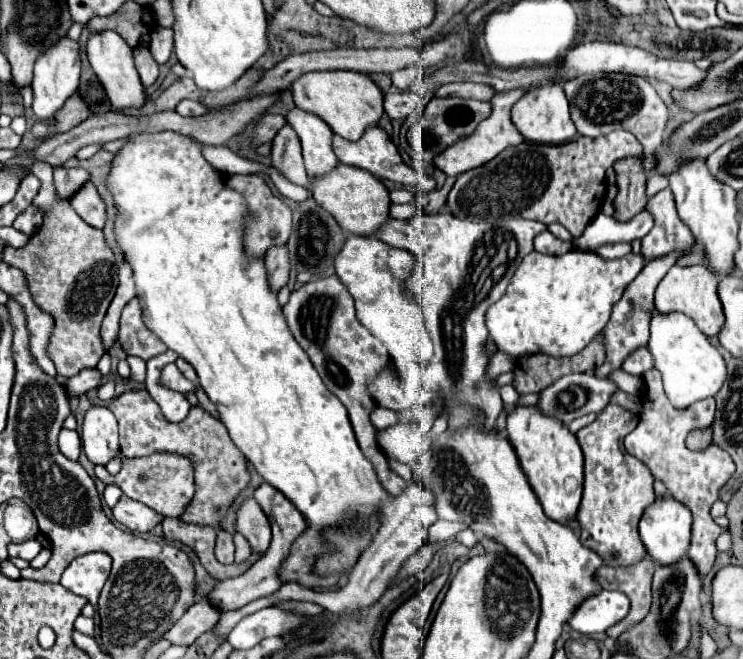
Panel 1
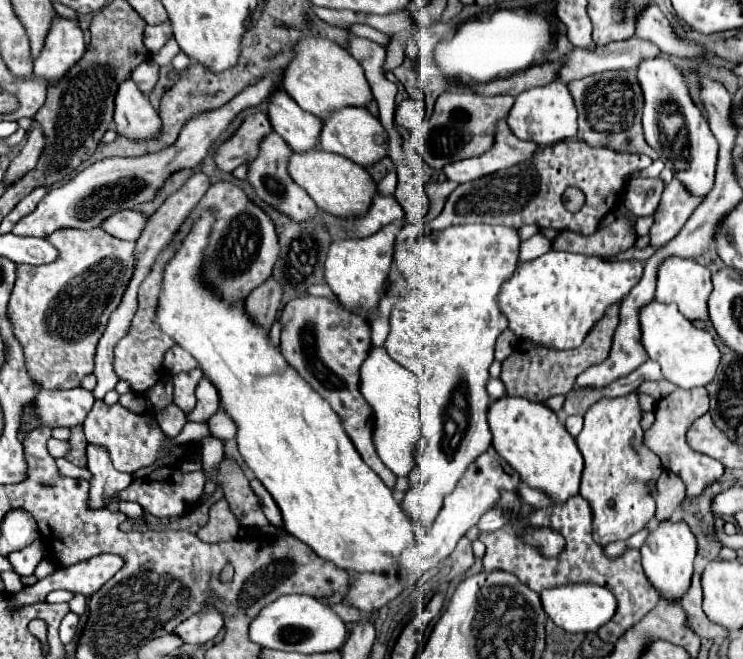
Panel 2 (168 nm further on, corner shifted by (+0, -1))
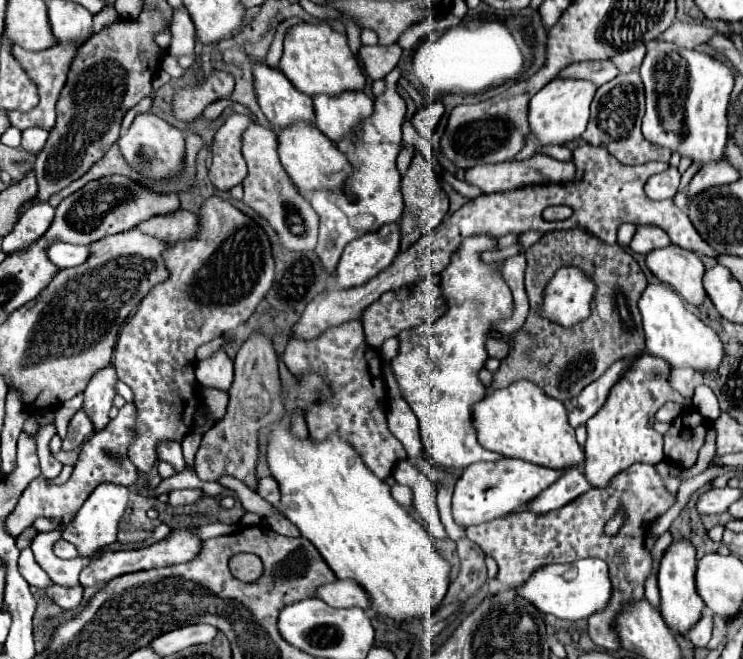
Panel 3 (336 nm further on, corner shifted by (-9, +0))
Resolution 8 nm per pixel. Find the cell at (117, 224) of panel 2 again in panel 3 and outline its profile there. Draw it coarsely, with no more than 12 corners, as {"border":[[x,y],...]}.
{"border":[[180,209],[138,229],[176,243],[198,237],[198,215]]}

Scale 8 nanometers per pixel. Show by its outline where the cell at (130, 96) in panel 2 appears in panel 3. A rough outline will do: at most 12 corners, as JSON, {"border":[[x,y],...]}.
{"border":[[152,113],[118,139],[150,181],[180,175],[184,133]]}

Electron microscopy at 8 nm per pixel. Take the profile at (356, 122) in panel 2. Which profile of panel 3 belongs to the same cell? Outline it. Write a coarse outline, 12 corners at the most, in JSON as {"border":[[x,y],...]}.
{"border":[[364,91],[314,95],[314,123],[332,141],[350,137],[374,103]]}

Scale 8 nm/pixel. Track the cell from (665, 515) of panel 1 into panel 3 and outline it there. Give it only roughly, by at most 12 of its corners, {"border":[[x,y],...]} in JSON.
{"border":[[672,543],[660,561],[660,615],[686,635],[706,605],[694,589],[696,551]]}

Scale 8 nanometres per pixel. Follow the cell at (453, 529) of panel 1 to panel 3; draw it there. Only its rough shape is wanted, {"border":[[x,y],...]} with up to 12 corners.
{"border":[[570,469],[544,489],[528,509],[546,513],[576,499],[592,485]]}

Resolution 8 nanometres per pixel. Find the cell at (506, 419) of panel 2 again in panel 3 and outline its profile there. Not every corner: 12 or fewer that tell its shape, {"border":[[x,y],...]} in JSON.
{"border":[[528,379],[484,395],[484,449],[550,469],[584,467],[562,403]]}

